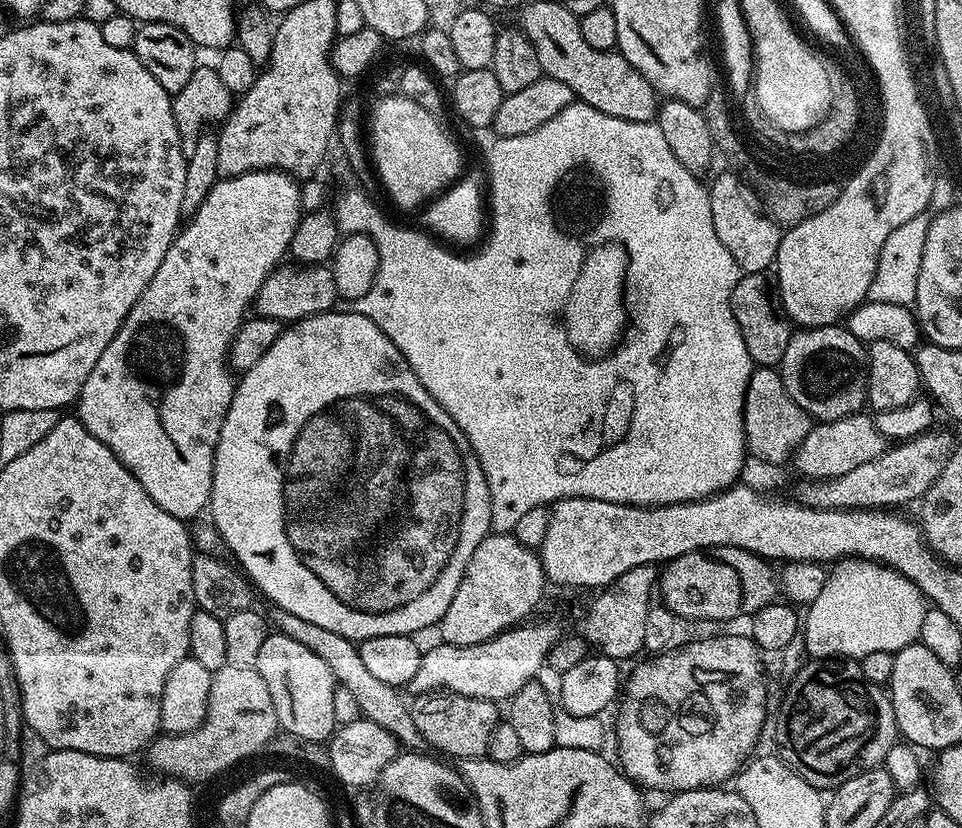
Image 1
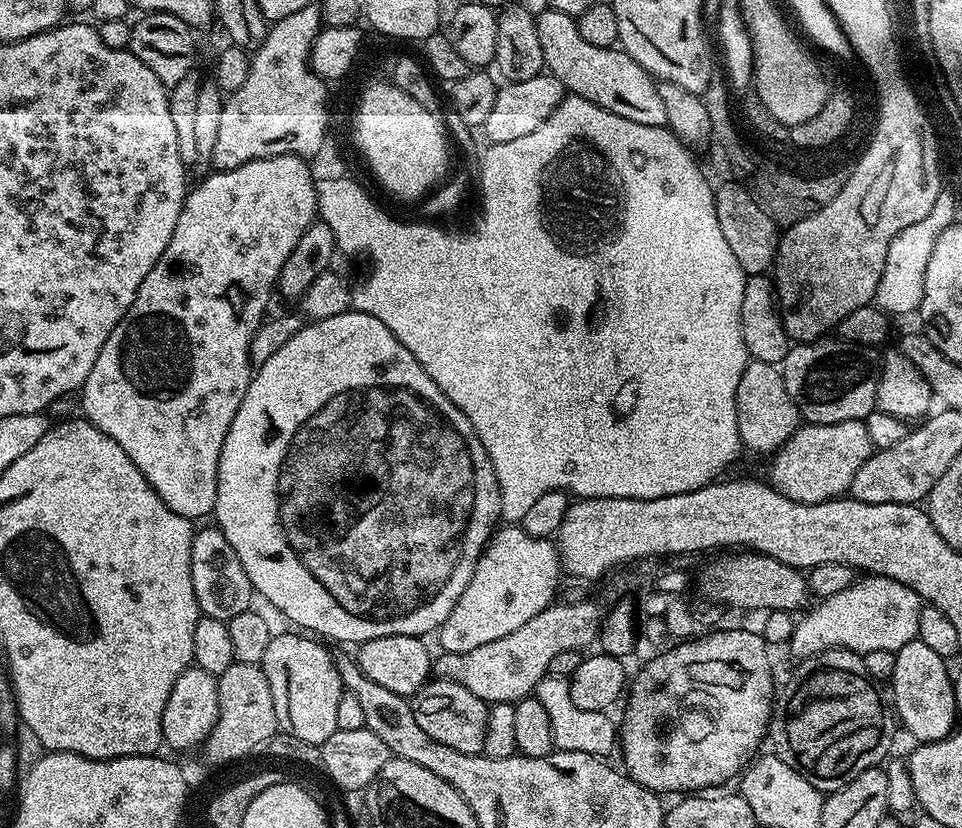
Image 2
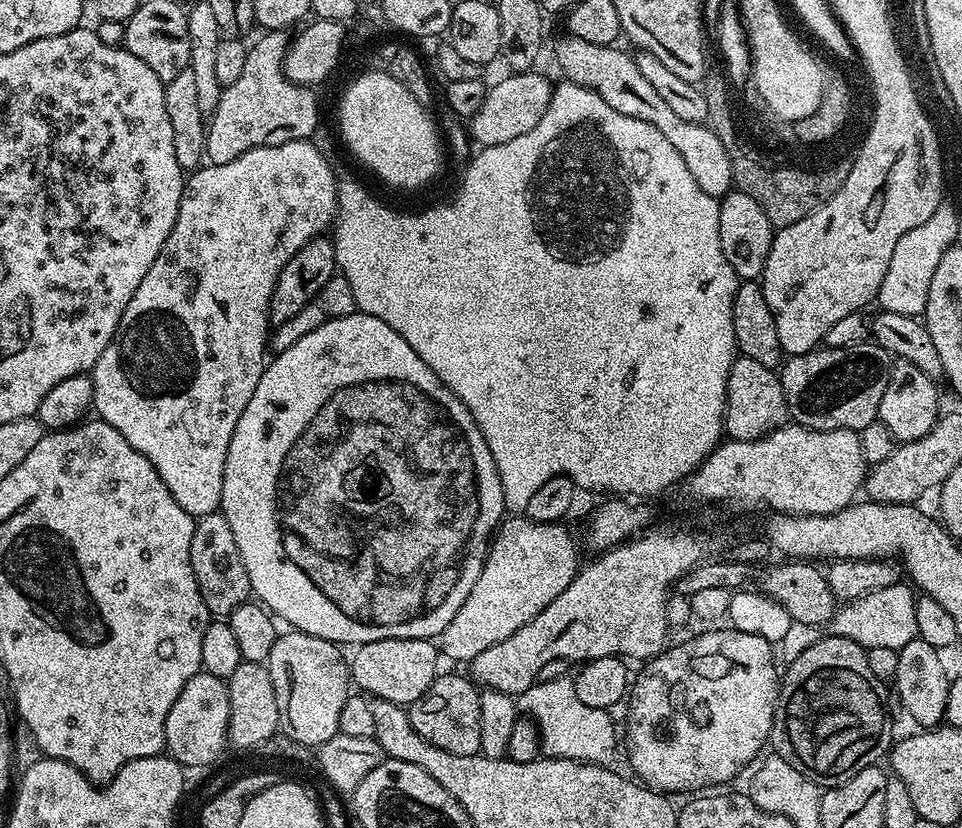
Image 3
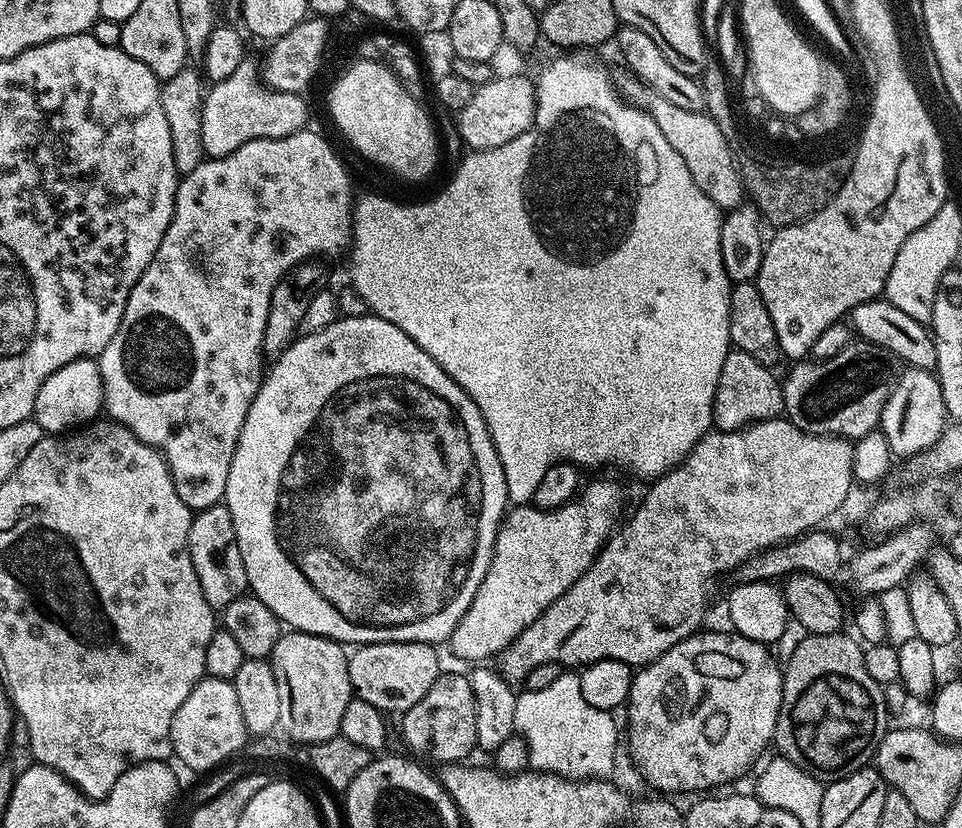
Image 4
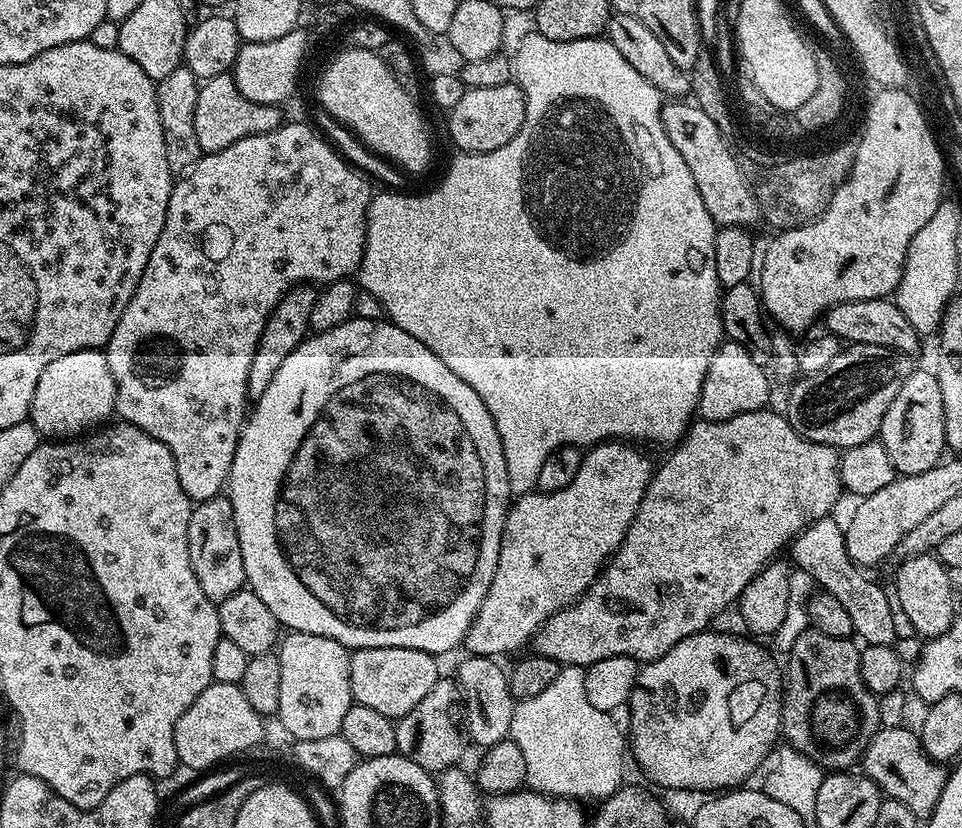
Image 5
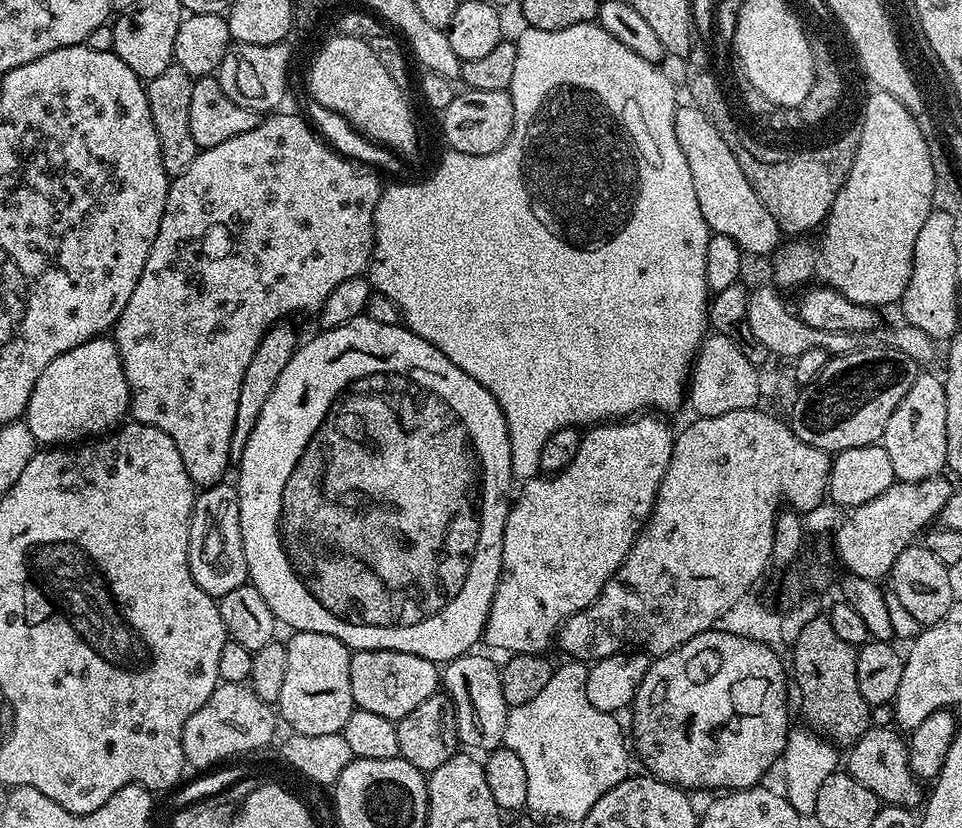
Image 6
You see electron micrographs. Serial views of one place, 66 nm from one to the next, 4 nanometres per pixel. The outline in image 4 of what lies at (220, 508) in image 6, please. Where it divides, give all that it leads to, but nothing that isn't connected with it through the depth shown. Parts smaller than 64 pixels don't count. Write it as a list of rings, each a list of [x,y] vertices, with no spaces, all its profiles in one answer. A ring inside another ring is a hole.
[[[224,503],[201,508],[193,515],[188,549],[194,574],[198,574],[198,586],[202,586],[202,594],[206,594],[206,602],[214,610],[223,610],[234,598],[249,591],[242,550],[238,550],[238,538],[234,534],[234,518],[230,518],[230,510]]]

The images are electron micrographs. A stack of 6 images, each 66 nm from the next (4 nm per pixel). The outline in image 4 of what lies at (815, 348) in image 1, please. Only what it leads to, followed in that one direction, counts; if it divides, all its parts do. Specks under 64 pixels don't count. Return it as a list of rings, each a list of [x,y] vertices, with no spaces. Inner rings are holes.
[[[853,342],[834,358],[809,359],[791,367],[788,377],[783,377],[782,387],[784,412],[794,426],[815,436],[840,436],[853,442],[879,429],[880,415],[898,375],[898,361],[888,349]]]

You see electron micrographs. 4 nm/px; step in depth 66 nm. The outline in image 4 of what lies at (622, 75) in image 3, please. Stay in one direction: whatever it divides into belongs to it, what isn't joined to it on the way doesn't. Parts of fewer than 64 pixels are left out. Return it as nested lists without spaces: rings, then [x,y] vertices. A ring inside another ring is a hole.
[[[624,74],[618,80],[618,91],[625,100],[633,103],[638,108],[650,114],[654,122],[658,122],[658,130],[666,134],[666,142],[682,154],[686,162],[686,170],[690,170],[690,178],[698,182],[698,190],[710,198],[722,210],[731,210],[745,203],[746,196],[739,190],[742,182],[740,170],[736,165],[736,158],[732,156],[731,146],[727,142],[722,130],[718,128],[706,111],[695,112],[694,110],[682,110],[662,98],[662,94],[654,91],[649,84],[642,83],[635,74]]]

